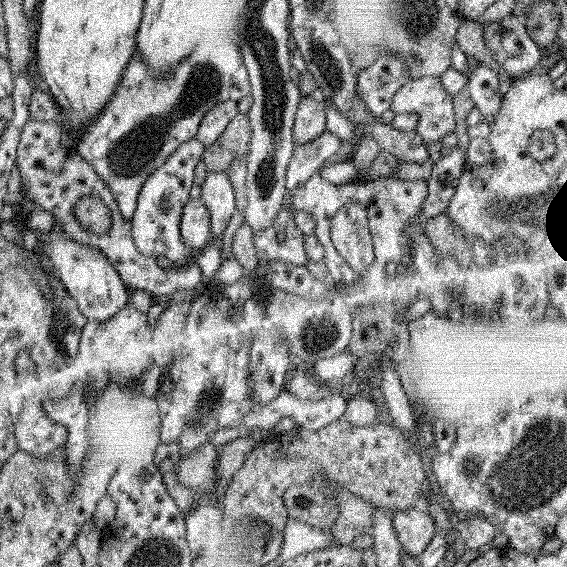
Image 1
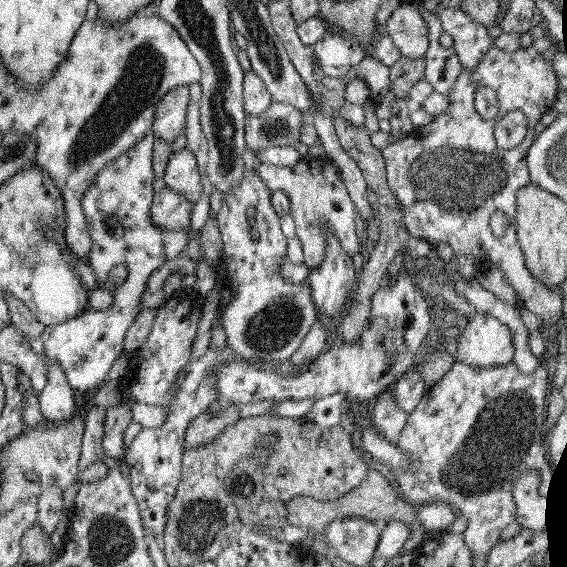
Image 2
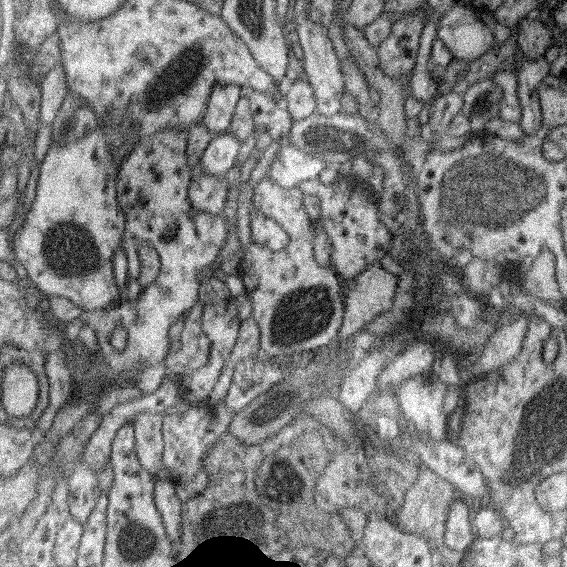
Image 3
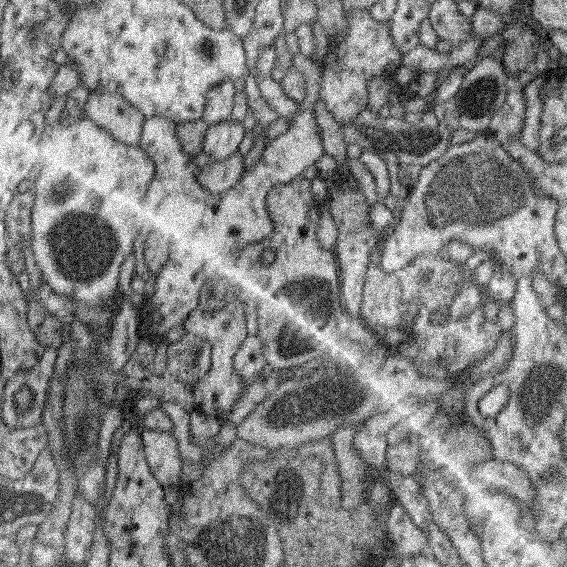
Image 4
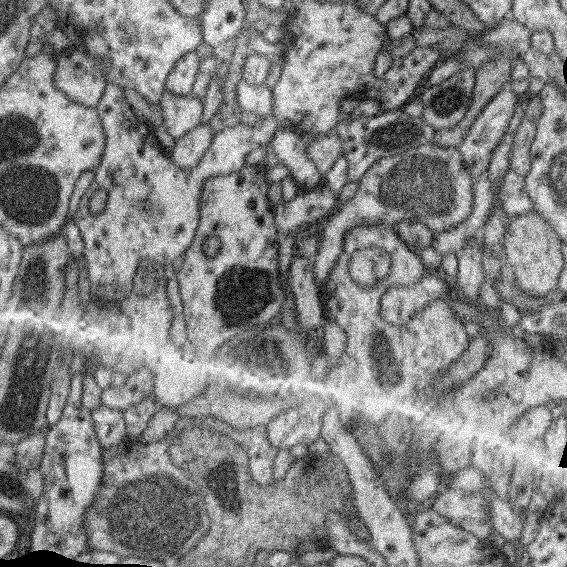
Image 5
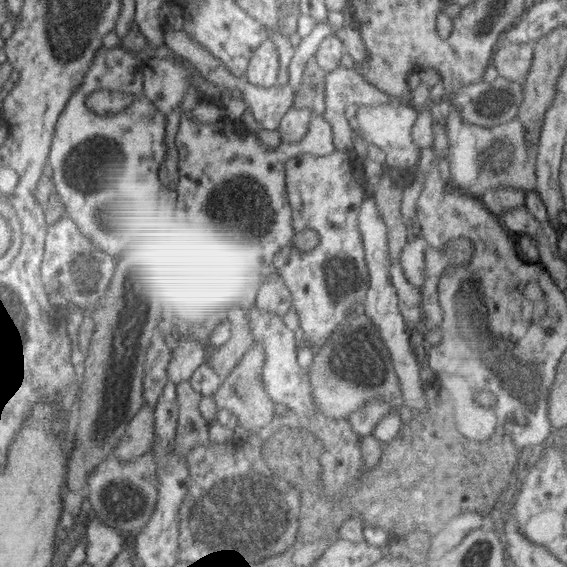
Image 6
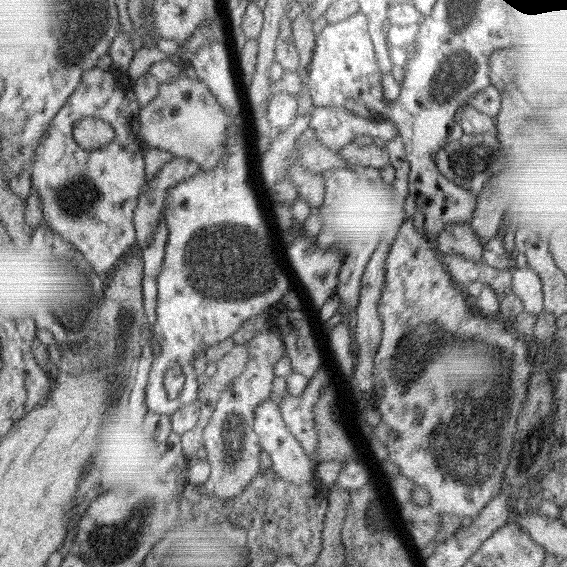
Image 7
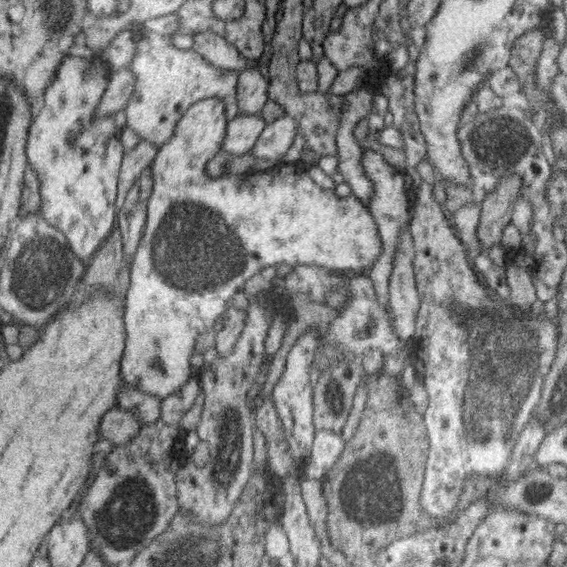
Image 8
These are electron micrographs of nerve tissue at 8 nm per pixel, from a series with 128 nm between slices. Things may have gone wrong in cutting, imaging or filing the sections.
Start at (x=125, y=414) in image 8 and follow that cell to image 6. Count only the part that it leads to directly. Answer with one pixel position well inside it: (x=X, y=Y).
(x=140, y=436)

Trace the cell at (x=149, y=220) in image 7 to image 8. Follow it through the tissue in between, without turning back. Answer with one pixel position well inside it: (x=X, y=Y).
(x=142, y=157)

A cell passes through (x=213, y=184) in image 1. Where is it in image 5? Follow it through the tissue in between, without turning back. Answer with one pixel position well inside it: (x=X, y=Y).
(x=180, y=115)

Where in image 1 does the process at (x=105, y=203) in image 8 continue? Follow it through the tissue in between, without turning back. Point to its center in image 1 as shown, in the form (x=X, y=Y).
(x=91, y=280)

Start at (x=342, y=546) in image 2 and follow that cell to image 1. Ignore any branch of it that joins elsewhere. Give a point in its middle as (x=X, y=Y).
(x=416, y=531)

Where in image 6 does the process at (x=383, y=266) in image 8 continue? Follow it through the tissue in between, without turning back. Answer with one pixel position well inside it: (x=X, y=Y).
(x=388, y=127)

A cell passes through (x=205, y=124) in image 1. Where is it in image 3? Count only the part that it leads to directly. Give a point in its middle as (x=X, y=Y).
(x=223, y=102)

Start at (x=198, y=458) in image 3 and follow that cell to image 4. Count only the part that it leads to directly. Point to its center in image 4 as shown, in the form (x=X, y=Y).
(x=188, y=451)

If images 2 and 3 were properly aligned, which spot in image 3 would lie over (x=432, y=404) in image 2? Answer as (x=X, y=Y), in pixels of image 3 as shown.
(x=471, y=402)

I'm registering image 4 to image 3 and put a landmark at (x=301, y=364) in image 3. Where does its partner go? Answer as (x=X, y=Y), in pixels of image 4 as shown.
(x=308, y=376)

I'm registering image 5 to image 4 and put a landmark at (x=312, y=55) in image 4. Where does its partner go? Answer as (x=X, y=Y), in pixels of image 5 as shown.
(x=276, y=48)

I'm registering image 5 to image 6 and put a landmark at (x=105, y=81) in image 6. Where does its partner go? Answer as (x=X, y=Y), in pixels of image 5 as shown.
(x=29, y=62)

